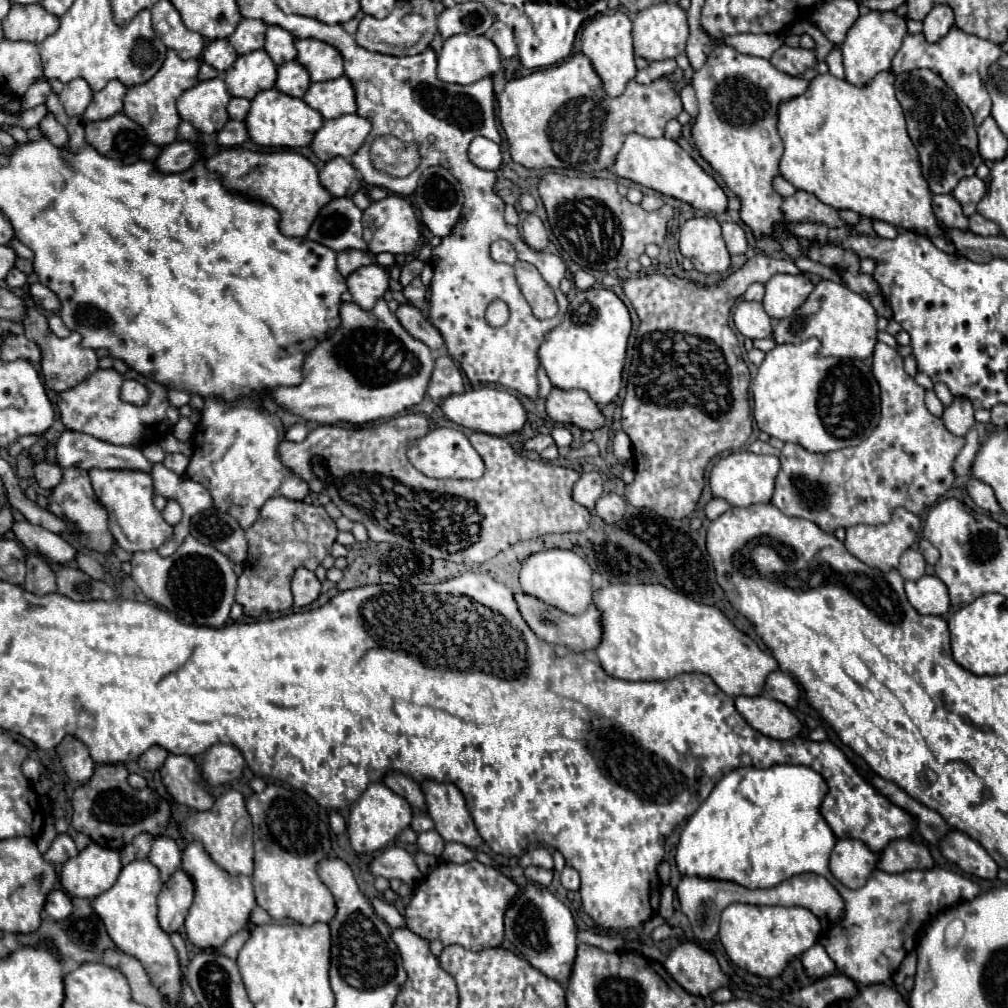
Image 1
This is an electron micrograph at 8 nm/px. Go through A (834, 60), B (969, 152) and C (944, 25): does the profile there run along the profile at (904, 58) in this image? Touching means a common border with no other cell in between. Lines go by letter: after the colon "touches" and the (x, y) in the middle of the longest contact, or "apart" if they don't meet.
A: apart
B: touches (948, 86)
C: touches (937, 40)

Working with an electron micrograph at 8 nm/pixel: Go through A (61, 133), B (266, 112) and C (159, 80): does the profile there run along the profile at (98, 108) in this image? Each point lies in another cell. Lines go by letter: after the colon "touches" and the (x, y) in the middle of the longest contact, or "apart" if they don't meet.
A: apart
B: apart
C: touches (123, 99)

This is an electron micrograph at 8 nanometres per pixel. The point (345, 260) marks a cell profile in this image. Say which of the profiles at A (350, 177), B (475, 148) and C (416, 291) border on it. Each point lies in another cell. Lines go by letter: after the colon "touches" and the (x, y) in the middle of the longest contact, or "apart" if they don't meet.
A: apart
B: apart
C: apart

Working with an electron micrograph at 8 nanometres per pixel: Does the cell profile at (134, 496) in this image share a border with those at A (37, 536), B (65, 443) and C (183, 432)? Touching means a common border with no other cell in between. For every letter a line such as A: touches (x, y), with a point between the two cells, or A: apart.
A: apart
B: touches (119, 471)
C: apart

